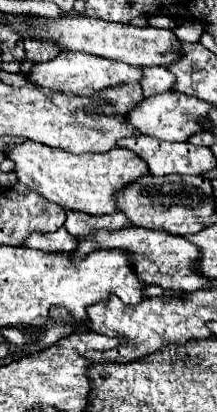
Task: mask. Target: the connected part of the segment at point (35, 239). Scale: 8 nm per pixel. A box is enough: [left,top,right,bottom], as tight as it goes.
[24,228,78,252]

